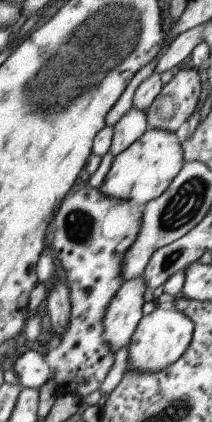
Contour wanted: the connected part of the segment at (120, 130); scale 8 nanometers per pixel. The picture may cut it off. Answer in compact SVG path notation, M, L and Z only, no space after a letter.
M132 106L115 122L112 130L113 136L108 152L115 157L119 152L133 144L135 140L138 140L143 135L143 132L147 131L143 110L137 110L135 106Z

